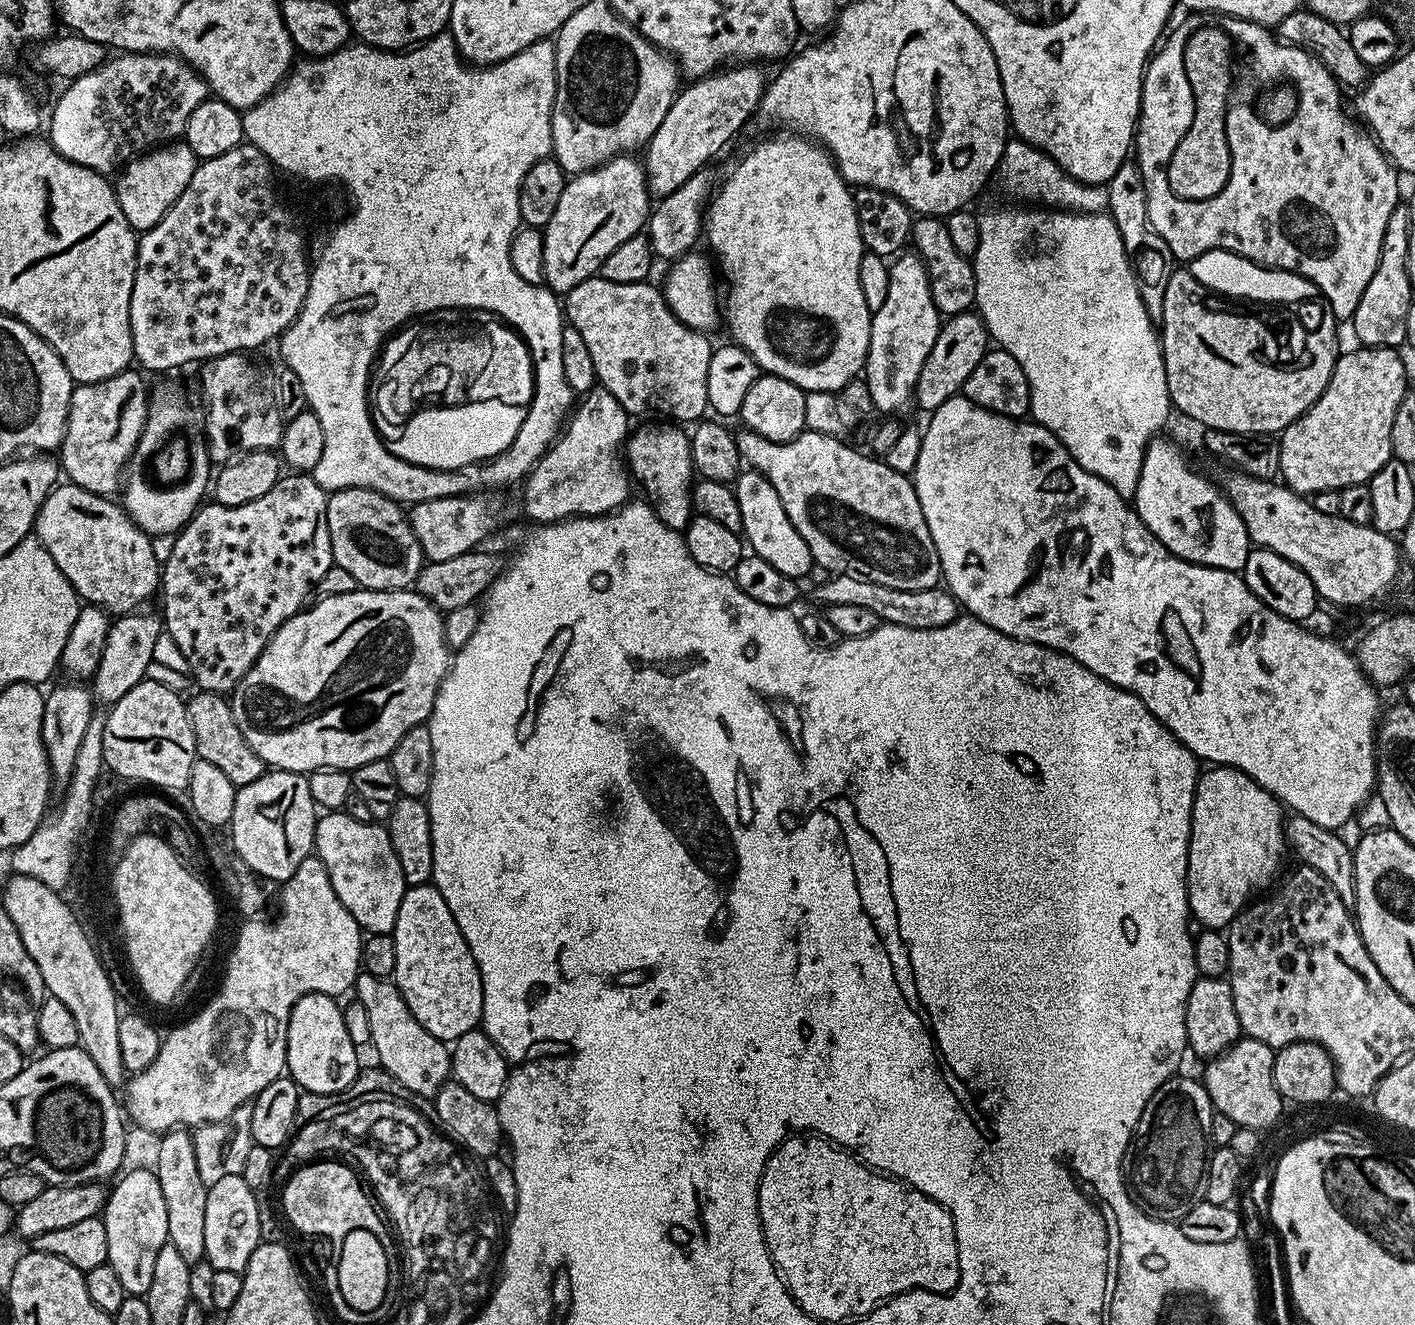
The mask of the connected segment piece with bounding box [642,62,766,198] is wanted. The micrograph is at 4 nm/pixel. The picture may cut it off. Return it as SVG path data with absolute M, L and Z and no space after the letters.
M756 62L725 66L708 76L693 79L689 88L684 86L677 91L670 110L666 110L666 118L662 118L662 126L654 130L642 152L648 190L653 197L674 194L682 182L708 166L752 115L757 115L766 87L766 75L760 68L763 67Z

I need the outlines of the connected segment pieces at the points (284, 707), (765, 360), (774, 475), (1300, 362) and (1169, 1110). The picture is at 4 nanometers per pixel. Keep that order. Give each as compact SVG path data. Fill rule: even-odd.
M357 590L350 594L338 594L317 599L317 604L305 607L278 629L270 638L270 642L262 650L262 654L254 662L254 666L240 679L237 688L230 693L230 703L234 722L238 722L238 730L242 730L242 738L250 742L250 750L262 758L269 769L282 772L298 772L307 774L317 772L320 768L343 768L351 770L366 762L382 760L392 755L394 746L402 742L402 734L414 726L425 723L432 715L434 698L438 694L444 675L448 672L450 649L444 637L444 617L439 608L435 608L426 598L422 598L414 590L397 590L394 592L373 592Z
M784 134L788 136L772 136L769 140L764 140L761 144L756 144L736 165L732 168L732 173L724 180L724 185L715 189L714 195L711 197L710 203L706 208L706 240L708 236L708 244L712 247L711 255L713 257L720 256L720 268L724 271L724 276L728 279L728 309L723 309L722 316L728 319L728 328L732 331L731 339L740 347L744 348L750 358L754 358L754 362L760 367L761 373L769 376L777 376L778 378L786 378L786 382L794 382L794 386L803 388L805 392L835 392L838 393L852 380L857 379L861 375L864 367L864 360L868 356L868 347L870 346L870 326L872 325L873 312L866 306L866 298L862 298L862 286L858 283L858 266L862 266L862 258L865 254L865 246L862 242L862 234L858 230L858 214L856 213L856 197L853 189L847 180L842 178L842 174L836 168L836 161L832 159L832 155L828 153L827 148L816 143L815 140L801 136L799 134Z
M740 430L735 433L736 445L740 451L740 459L749 469L761 472L778 490L778 498L782 498L782 507L794 522L794 530L802 534L806 546L810 546L810 554L817 565L825 568L828 574L850 574L851 576L861 576L863 580L878 582L882 586L890 586L894 590L930 590L941 583L942 573L940 570L940 559L938 550L934 546L934 538L930 538L930 526L926 526L926 518L922 518L922 506L918 506L918 494L911 479L905 473L894 470L883 459L869 454L867 451L859 452L856 448L851 448L848 444L843 444L844 440L839 436L827 436L817 432L807 430L795 436L790 442L770 442L762 438L762 434L754 434L747 430Z
M1174 270L1170 274L1170 282L1166 282L1166 296L1162 298L1162 318L1158 322L1160 347L1164 350L1164 369L1166 370L1166 388L1171 407L1176 407L1184 416L1197 420L1204 428L1214 430L1234 430L1235 432L1270 432L1279 434L1291 426L1301 414L1308 411L1308 407L1326 390L1336 365L1338 349L1336 349L1336 327L1338 321L1335 316L1328 314L1313 332L1307 332L1292 316L1283 316L1272 306L1261 306L1259 303L1245 302L1243 299L1229 298L1220 295L1196 281L1188 270Z
M1177 1074L1154 1090L1130 1145L1130 1163L1124 1178L1128 1197L1155 1220L1179 1222L1204 1199L1210 1155L1208 1131L1214 1109L1203 1083L1184 1075Z

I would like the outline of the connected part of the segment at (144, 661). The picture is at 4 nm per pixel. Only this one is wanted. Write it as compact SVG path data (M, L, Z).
M124 614L112 620L106 634L106 646L102 650L102 660L98 670L90 679L90 691L97 701L104 706L116 704L134 686L149 675L148 668L153 667L152 655L154 642L158 642L162 631L162 620L159 615L140 616L144 614Z

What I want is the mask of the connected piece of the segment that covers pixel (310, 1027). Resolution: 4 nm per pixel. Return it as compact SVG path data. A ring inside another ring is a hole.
M315 992L294 1002L286 1034L286 1072L303 1091L334 1094L346 1090L346 1086L353 1084L362 1071L360 1056L356 1052L359 1052L358 1046L346 1030L344 1009L337 997Z

